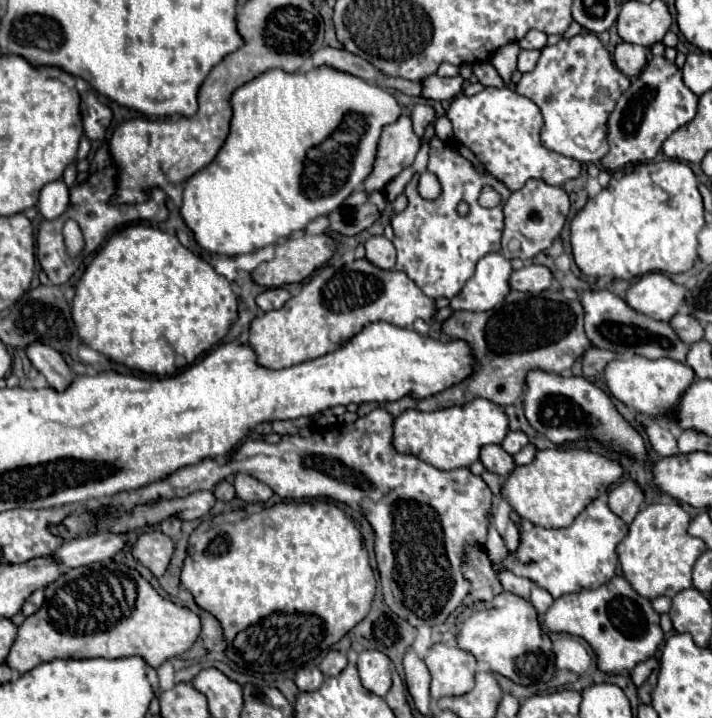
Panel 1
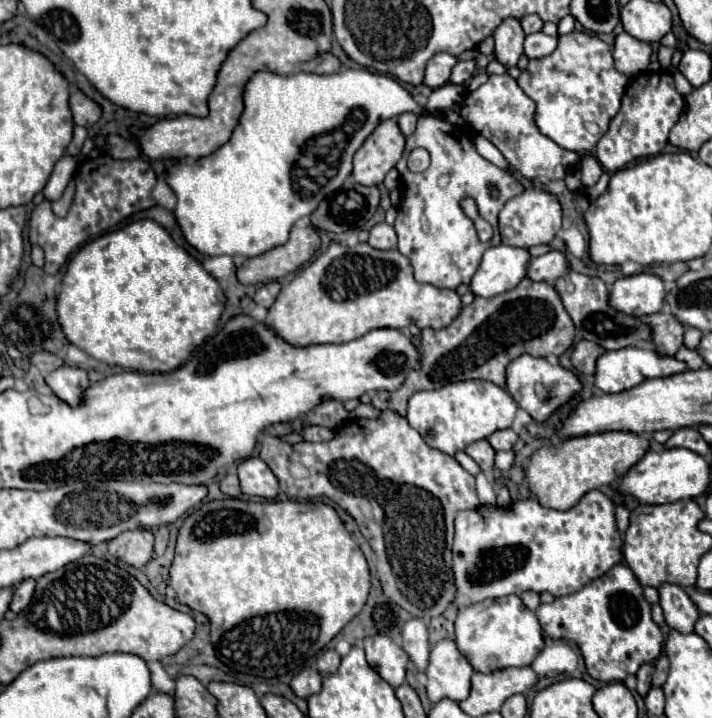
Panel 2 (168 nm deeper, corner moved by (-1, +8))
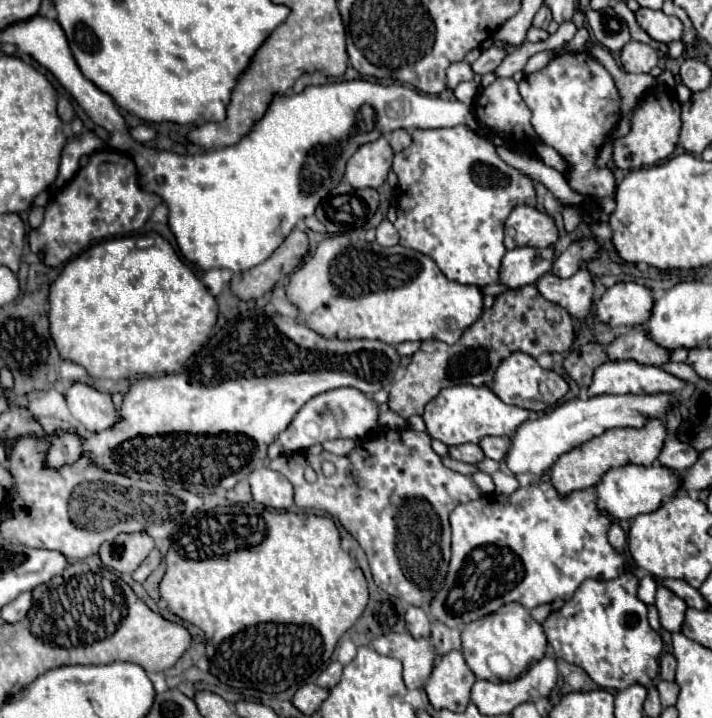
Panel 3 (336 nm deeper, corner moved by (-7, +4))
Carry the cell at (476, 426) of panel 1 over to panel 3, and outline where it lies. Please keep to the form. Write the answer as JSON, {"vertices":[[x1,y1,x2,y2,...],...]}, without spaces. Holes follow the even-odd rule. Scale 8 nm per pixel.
{"vertices":[[455,385,443,389,433,401,425,405,423,421,427,427,427,435,431,439,443,441,447,447,463,445,463,443,479,443,483,437,513,437,517,427,521,427,529,417,527,409,503,403,491,387,475,387,475,385]]}

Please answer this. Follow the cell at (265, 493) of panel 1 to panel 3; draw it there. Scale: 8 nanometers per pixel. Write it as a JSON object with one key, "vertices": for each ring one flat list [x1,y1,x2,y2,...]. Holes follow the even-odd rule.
{"vertices":[[269,467,255,469,249,475,249,483,251,483,253,499,257,503,275,509,287,509,293,505,293,487,289,479,279,471,273,471]]}

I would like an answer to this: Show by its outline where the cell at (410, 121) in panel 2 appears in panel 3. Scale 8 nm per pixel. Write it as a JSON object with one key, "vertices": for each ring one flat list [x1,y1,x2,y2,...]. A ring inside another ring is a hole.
{"vertices":[[395,129,389,133,389,143,393,147,393,151,401,151,401,149,407,149,411,145,411,135,407,129]]}

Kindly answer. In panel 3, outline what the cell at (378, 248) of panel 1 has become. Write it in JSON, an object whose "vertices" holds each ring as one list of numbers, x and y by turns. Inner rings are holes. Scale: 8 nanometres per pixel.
{"vertices":[[383,221,379,227,377,227,377,243,381,247,393,247,399,243,399,237,397,237,397,229,393,227,391,221]]}

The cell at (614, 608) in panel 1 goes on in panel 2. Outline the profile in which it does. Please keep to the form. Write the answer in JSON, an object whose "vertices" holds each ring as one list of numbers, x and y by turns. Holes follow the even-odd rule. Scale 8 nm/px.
{"vertices":[[627,565,611,567,603,577,567,597,541,603,535,615,547,637,573,641,585,659,587,673,603,683,623,681,627,675,635,675,643,663,653,663,661,655,663,635,651,619,643,587]]}

